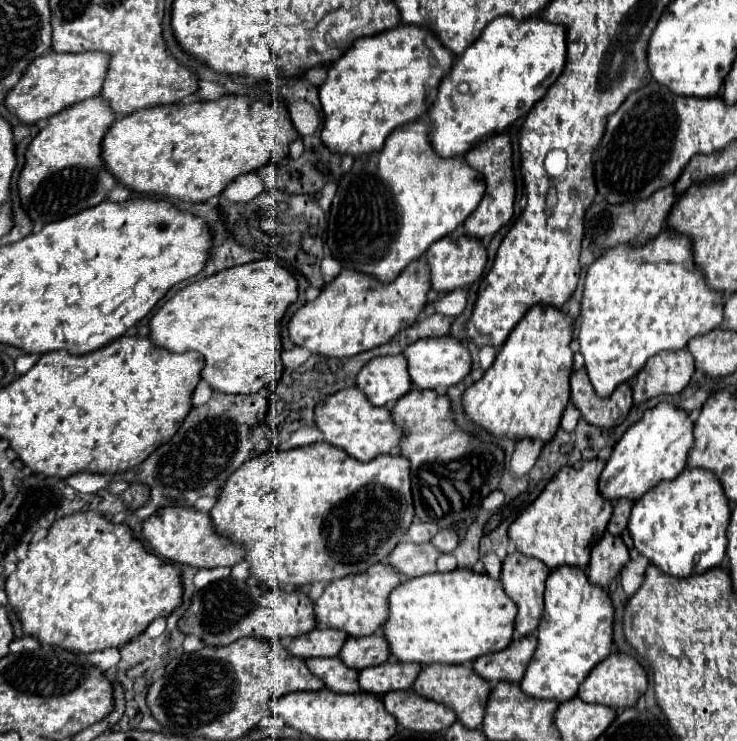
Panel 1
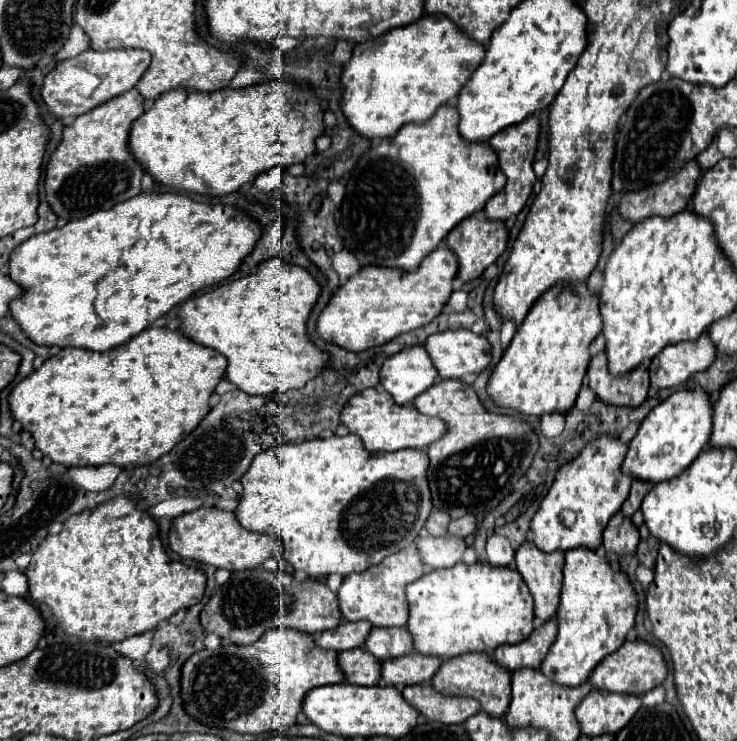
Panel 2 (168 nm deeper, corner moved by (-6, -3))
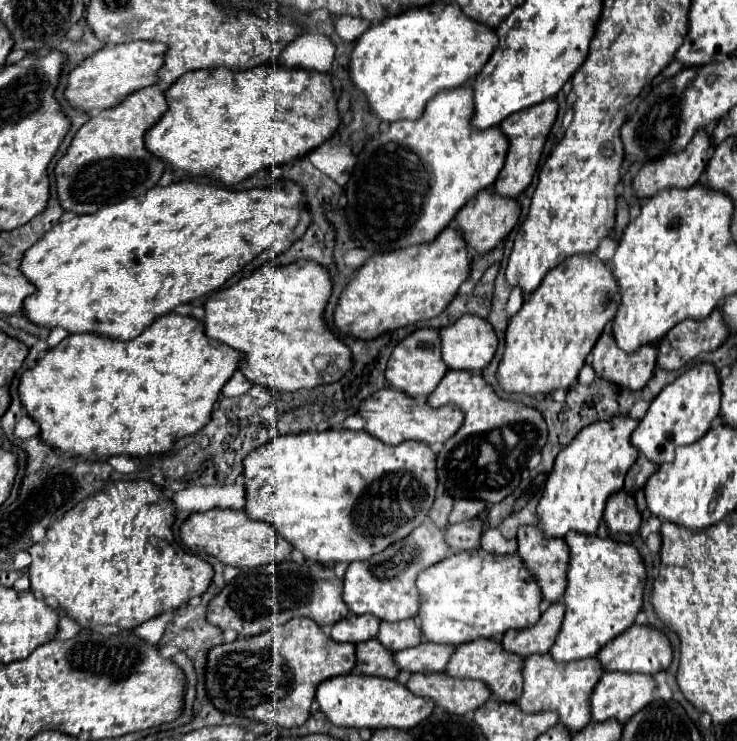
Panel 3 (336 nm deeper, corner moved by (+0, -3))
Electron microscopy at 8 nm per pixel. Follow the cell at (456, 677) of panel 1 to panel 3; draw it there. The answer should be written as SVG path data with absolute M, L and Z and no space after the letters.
M476 640L476 644L464 644L464 648L454 650L444 668L444 674L452 678L480 680L490 688L492 698L502 702L516 702L516 696L520 696L522 688L522 676L520 676L522 662L524 660L520 660L520 656L508 656L508 652L504 652L500 648L500 642L496 640Z

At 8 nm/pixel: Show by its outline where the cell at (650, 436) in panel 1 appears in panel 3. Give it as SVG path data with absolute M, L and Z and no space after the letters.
M696 364L680 378L668 384L650 404L646 416L632 434L632 446L656 466L674 460L678 444L692 444L700 440L720 410L720 380L712 364Z

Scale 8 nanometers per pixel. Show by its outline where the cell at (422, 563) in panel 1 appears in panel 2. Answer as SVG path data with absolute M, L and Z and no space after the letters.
M444 534L444 536L438 536L438 538L432 538L432 536L418 538L416 546L420 550L422 562L426 566L434 568L434 570L454 566L456 562L462 560L464 550L468 548L464 538L450 536L450 534Z

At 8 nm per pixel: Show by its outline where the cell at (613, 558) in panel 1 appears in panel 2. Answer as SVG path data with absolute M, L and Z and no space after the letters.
M616 512L606 530L604 530L604 550L608 554L630 554L636 552L636 546L640 542L638 528L632 524L632 518L622 516L622 512Z

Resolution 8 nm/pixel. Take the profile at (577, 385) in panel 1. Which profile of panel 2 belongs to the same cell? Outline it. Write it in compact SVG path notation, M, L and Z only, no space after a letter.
M598 352L588 366L588 384L596 392L596 396L604 402L612 402L616 406L636 408L646 400L650 388L648 370L638 366L626 376L610 376L606 364L606 352Z

